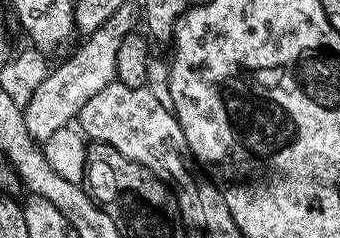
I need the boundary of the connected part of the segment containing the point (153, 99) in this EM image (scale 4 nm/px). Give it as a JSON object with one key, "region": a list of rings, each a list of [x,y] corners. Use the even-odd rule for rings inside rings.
{"region":[[[118,80],[113,81],[101,92],[97,92],[80,110],[78,127],[88,139],[110,145],[126,159],[142,162],[160,180],[173,183],[176,188],[187,192],[187,200],[195,200],[195,196],[199,196],[199,200],[207,200],[207,204],[211,204],[211,196],[217,196],[221,192],[210,181],[199,183],[193,170],[195,164],[178,120],[172,109],[150,90],[147,86],[135,89]]]}

